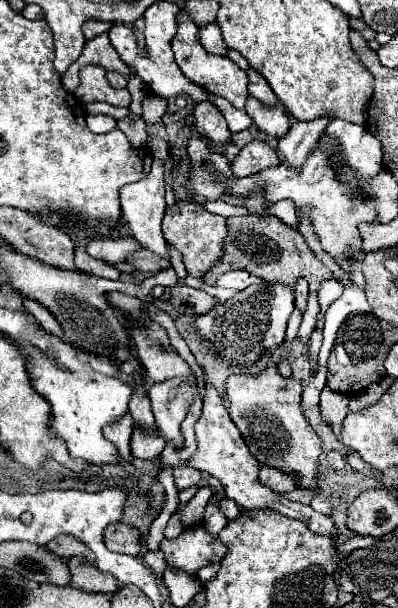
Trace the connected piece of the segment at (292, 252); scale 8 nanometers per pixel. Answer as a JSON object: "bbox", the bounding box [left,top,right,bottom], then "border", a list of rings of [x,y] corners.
{"bbox":[204,215,332,291],"border":[[[242,215],[228,219],[228,237],[224,241],[224,257],[204,275],[204,283],[214,285],[216,279],[228,269],[246,269],[252,275],[268,283],[284,283],[290,289],[296,287],[296,281],[304,277],[310,285],[310,291],[318,291],[320,283],[332,279],[332,273],[322,261],[316,259],[312,249],[306,245],[298,229],[288,227],[278,217],[260,217],[260,215]]]}

